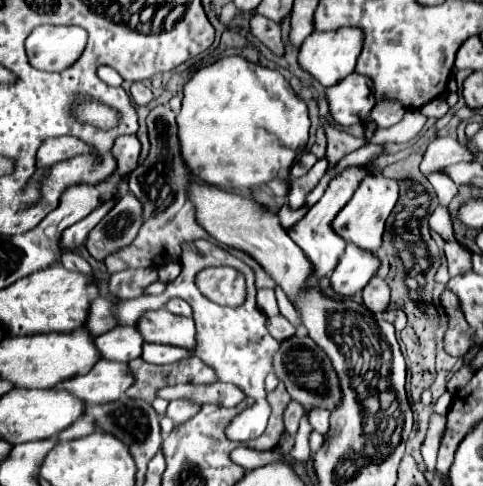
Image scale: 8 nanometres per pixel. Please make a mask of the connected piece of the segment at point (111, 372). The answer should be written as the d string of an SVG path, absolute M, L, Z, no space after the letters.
M99 359L99 363L95 363L87 375L79 375L79 379L67 379L67 383L59 383L59 389L71 391L71 395L83 399L87 405L95 405L117 401L131 385L133 375L129 373L127 363Z

